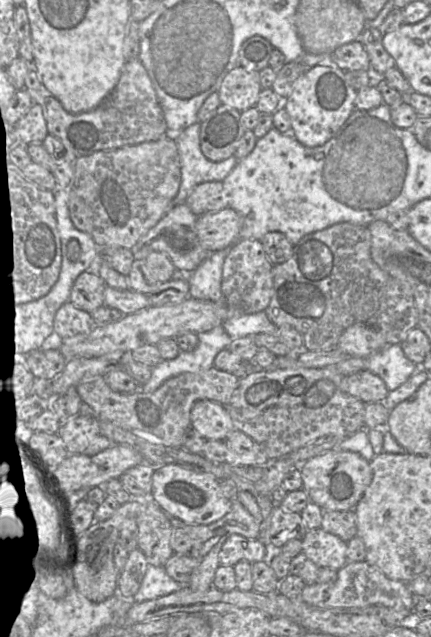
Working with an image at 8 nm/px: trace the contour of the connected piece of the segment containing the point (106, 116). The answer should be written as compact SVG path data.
M138 58L126 60L116 87L97 108L71 114L55 97L50 96L42 104L42 110L48 134L41 144L58 162L72 164L82 156L157 141L166 138L167 134L167 124L155 89Z

